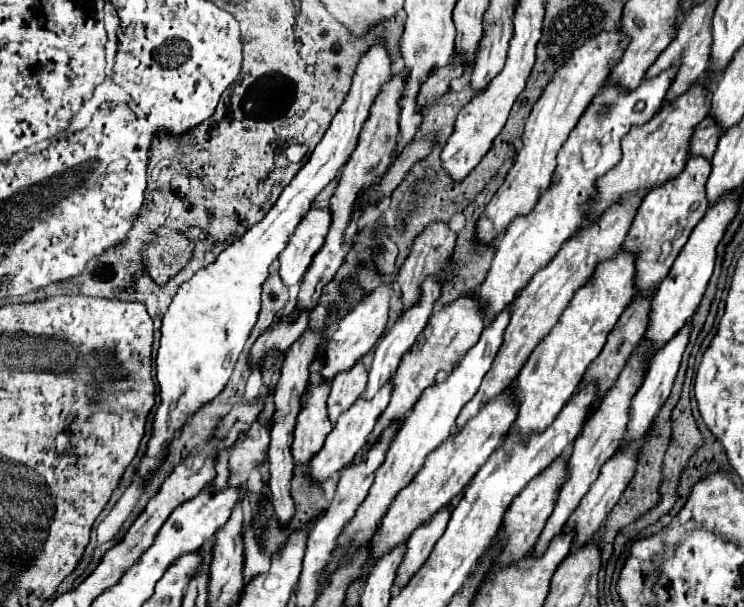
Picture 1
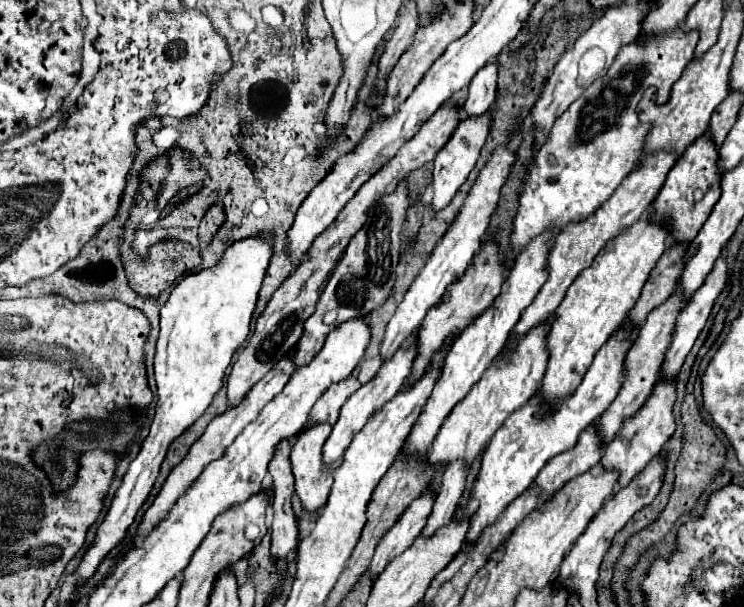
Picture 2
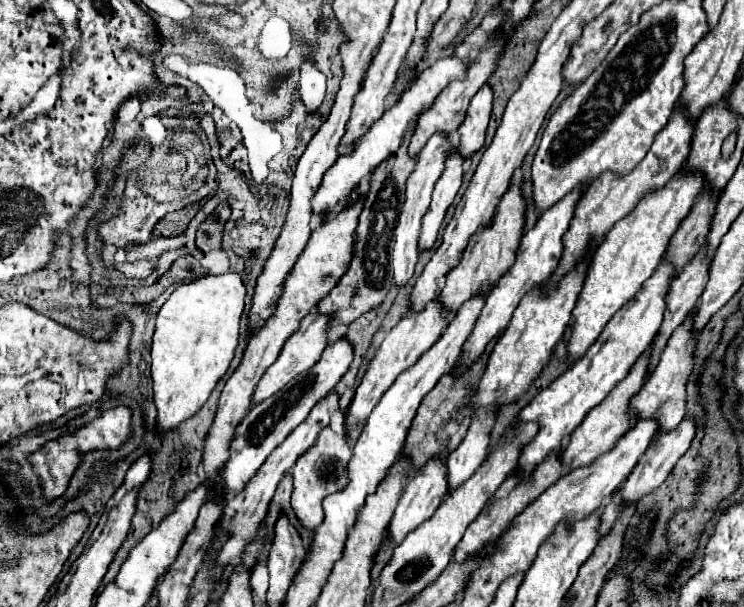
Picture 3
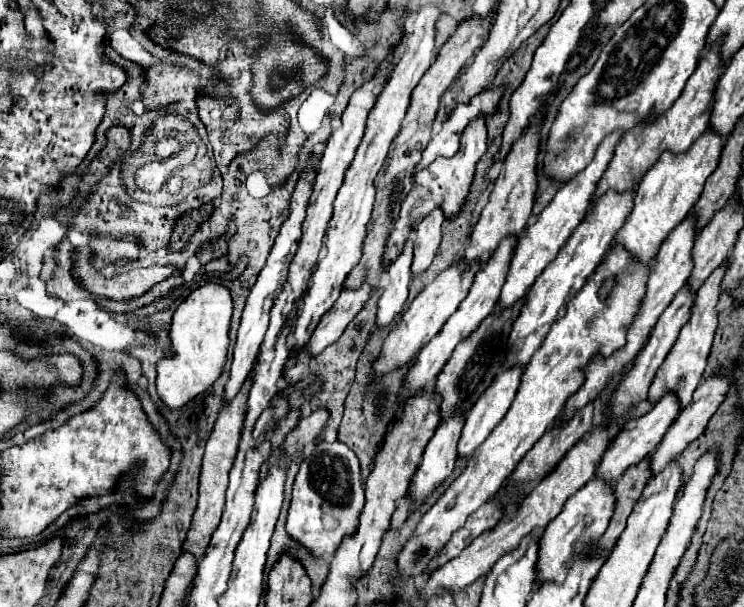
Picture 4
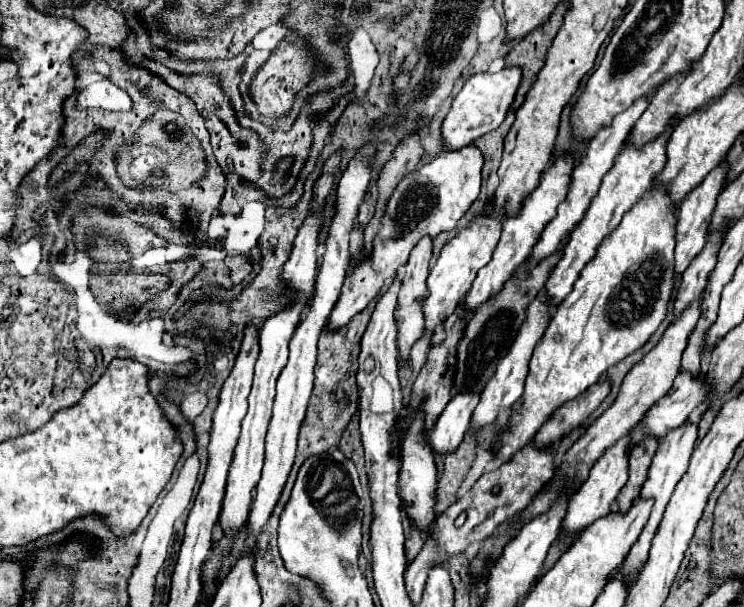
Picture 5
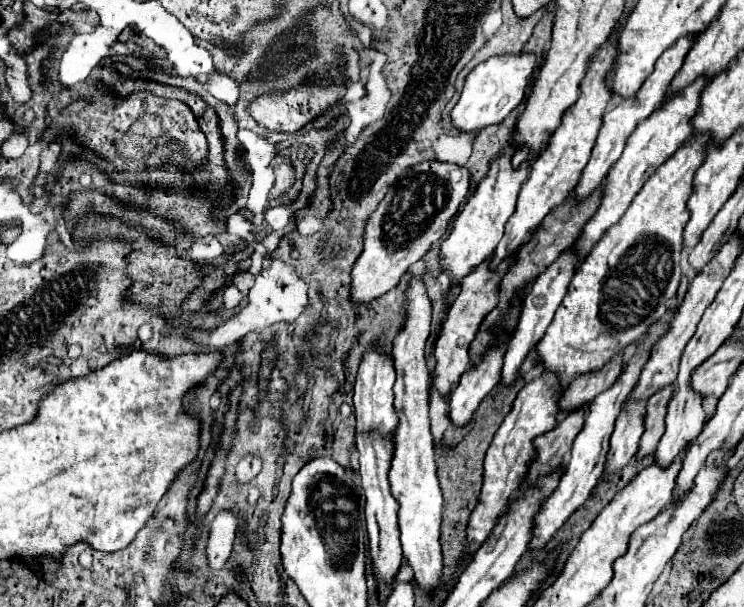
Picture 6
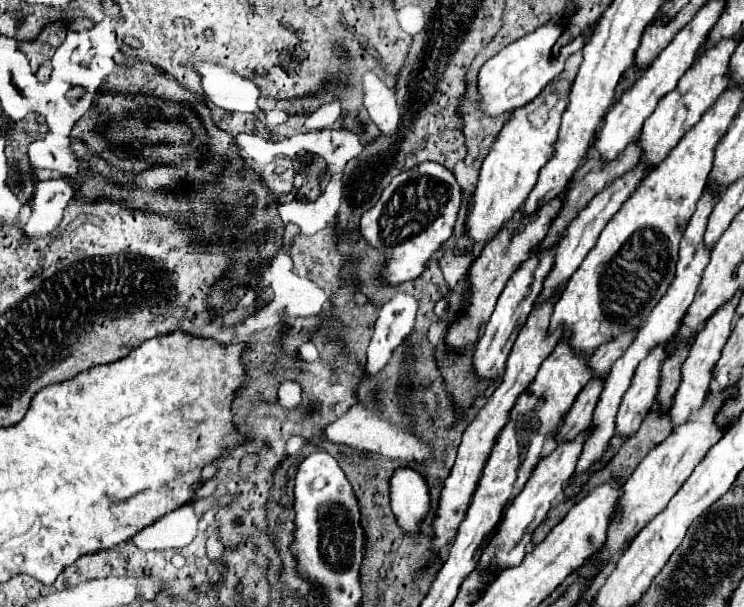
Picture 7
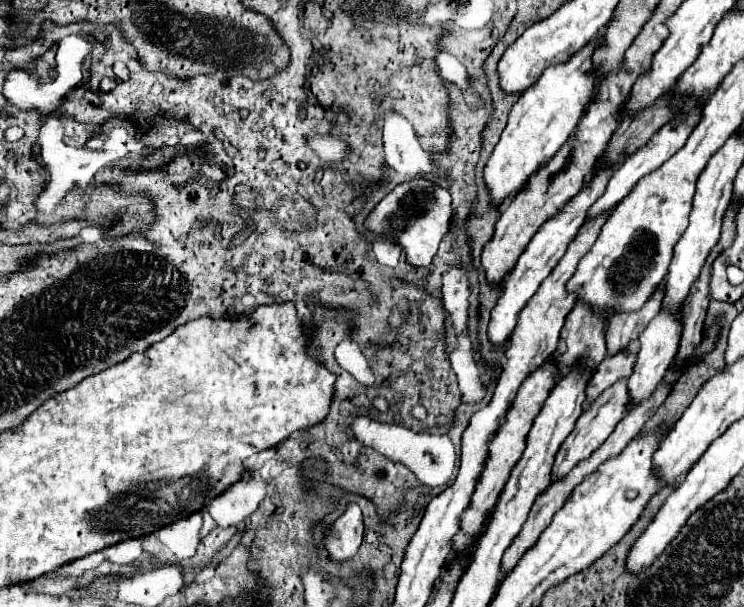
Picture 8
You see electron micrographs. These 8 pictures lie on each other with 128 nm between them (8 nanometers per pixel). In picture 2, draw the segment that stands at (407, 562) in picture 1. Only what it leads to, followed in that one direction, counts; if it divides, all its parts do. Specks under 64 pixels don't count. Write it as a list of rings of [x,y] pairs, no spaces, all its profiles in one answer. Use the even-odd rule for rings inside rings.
[[[452,468],[452,472],[444,472],[444,484],[440,488],[440,496],[436,496],[432,514],[428,516],[428,522],[422,530],[424,538],[430,538],[440,530],[442,526],[448,526],[464,492],[466,484],[466,474],[464,468]]]

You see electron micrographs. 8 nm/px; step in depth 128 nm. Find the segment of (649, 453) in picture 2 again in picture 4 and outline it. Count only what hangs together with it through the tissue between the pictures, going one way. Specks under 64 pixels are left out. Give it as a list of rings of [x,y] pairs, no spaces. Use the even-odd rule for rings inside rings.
[[[724,264],[720,268],[716,268],[716,272],[712,272],[712,276],[704,282],[704,288],[700,288],[700,292],[696,294],[694,306],[690,308],[690,320],[682,326],[678,340],[674,342],[672,350],[668,352],[664,364],[658,368],[658,372],[654,376],[654,382],[648,390],[648,402],[650,404],[656,404],[666,394],[676,394],[680,410],[690,404],[696,386],[702,380],[702,372],[706,368],[706,358],[708,358],[708,352],[710,352],[710,346],[712,346],[714,330],[718,326],[716,302],[720,298],[720,280],[722,280],[722,276],[724,276]],[[710,284],[712,284],[712,288],[710,288]]]

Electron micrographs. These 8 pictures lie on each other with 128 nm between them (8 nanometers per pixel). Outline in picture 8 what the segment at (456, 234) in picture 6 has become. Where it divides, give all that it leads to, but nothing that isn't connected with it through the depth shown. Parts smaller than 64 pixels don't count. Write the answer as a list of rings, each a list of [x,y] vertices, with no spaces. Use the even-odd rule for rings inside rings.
[[[596,40],[572,56],[568,64],[548,68],[540,80],[512,106],[508,124],[484,168],[484,182],[492,208],[500,208],[510,200],[510,196],[520,192],[528,184],[530,176],[548,164],[548,160],[552,160],[552,156],[564,146],[564,140],[574,134],[576,124],[594,92],[594,78],[588,74],[592,70],[590,56],[594,46]]]

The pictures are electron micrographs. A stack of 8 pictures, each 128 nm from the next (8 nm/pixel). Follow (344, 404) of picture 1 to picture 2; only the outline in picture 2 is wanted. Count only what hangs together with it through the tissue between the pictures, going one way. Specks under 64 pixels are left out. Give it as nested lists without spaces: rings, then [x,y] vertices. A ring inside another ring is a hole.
[[[348,376],[342,382],[332,384],[332,388],[328,388],[328,392],[324,392],[324,396],[320,396],[320,400],[316,402],[316,408],[312,408],[312,416],[308,418],[308,424],[316,424],[316,422],[326,422],[330,426],[334,426],[334,422],[338,420],[340,408],[342,404],[360,388],[362,384],[358,382],[356,376]]]

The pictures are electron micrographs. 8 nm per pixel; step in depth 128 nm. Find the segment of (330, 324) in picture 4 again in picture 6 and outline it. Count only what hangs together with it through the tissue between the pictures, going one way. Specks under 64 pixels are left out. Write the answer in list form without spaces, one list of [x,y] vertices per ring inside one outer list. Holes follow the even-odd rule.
[[[430,160],[430,162],[422,162],[422,164],[406,168],[388,186],[388,192],[386,192],[384,200],[378,204],[374,214],[368,218],[366,234],[364,234],[364,250],[362,250],[360,258],[354,262],[354,268],[352,268],[352,274],[350,274],[352,276],[350,296],[352,296],[352,302],[356,306],[372,302],[374,298],[378,298],[378,296],[386,294],[388,290],[392,290],[398,284],[398,280],[408,272],[410,264],[420,260],[430,250],[432,242],[440,240],[446,234],[452,218],[458,214],[462,202],[470,194],[470,178],[472,178],[472,174],[464,166]]]

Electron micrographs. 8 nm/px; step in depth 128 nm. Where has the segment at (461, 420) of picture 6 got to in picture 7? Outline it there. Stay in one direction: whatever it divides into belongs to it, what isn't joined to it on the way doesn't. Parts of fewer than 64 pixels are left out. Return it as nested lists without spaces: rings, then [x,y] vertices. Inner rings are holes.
[[[544,250],[540,254],[532,254],[514,274],[512,278],[508,280],[504,292],[500,294],[498,298],[498,304],[496,304],[496,310],[494,314],[490,316],[488,324],[484,326],[484,332],[482,332],[482,338],[474,350],[474,356],[472,356],[472,364],[474,364],[474,376],[478,380],[494,380],[498,378],[504,368],[506,368],[506,358],[508,358],[508,352],[512,350],[512,344],[516,342],[518,334],[520,334],[520,328],[524,326],[526,318],[530,316],[532,312],[532,306],[534,306],[534,300],[536,296],[540,294],[542,290],[542,282],[546,278],[546,274],[550,272],[554,264],[554,252],[552,250]]]

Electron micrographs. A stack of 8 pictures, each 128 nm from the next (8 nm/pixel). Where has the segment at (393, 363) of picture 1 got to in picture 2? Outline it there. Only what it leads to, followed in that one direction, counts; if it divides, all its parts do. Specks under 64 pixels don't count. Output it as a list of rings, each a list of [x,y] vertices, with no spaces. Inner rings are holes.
[[[506,146],[498,148],[490,156],[488,164],[484,166],[484,170],[480,172],[476,184],[472,186],[472,192],[468,194],[468,202],[464,202],[464,206],[462,206],[462,210],[458,214],[458,220],[444,234],[444,238],[440,240],[440,244],[436,244],[436,248],[434,248],[432,256],[428,258],[426,266],[420,270],[420,274],[416,276],[416,280],[412,282],[412,286],[408,288],[408,292],[404,294],[404,300],[398,304],[396,314],[388,322],[386,332],[384,332],[384,340],[382,340],[382,346],[380,346],[380,358],[382,358],[382,362],[390,360],[396,354],[396,350],[408,340],[408,336],[418,330],[418,326],[424,320],[426,312],[442,300],[442,296],[446,294],[448,286],[454,280],[458,280],[466,272],[466,268],[472,264],[472,258],[474,258],[476,250],[480,250],[482,236],[486,234],[490,216],[492,216],[492,212],[496,208],[496,202],[498,202],[498,192],[500,192],[502,184],[506,182],[506,176],[510,172],[512,162],[514,162],[514,152],[508,152]]]

